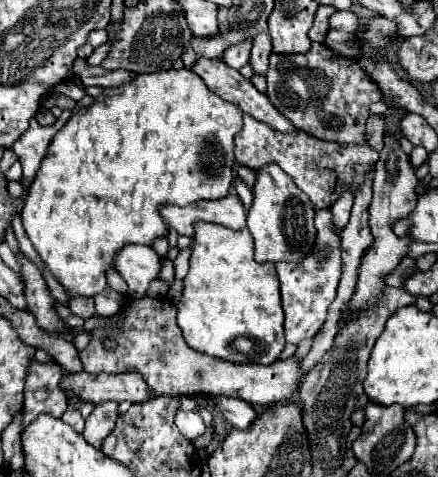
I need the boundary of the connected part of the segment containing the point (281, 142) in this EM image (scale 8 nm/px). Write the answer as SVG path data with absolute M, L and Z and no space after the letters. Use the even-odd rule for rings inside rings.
M244 115L244 127L238 133L238 137L234 137L234 155L236 155L236 163L244 163L250 169L262 167L264 163L272 163L272 161L278 163L286 173L290 173L294 183L310 197L316 209L330 207L340 197L340 193L346 189L348 183L352 183L352 189L356 191L358 185L362 183L364 173L370 169L372 163L378 161L378 153L368 145L344 147L330 141L318 141L316 137L310 137L306 133L284 135L256 121L250 115Z

